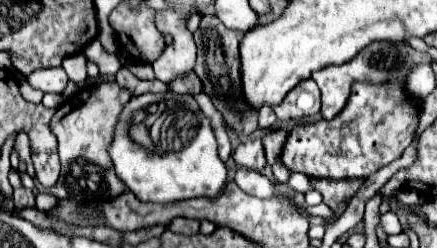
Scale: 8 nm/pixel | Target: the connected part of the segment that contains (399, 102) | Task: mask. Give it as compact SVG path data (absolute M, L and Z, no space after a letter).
M354 82L352 94L334 120L298 124L290 130L280 162L290 172L300 172L312 178L368 178L378 168L400 158L416 136L420 106L400 82Z

